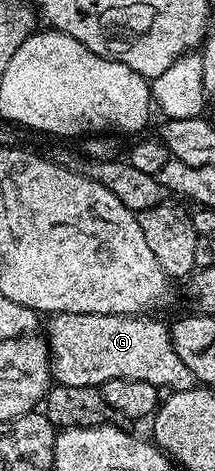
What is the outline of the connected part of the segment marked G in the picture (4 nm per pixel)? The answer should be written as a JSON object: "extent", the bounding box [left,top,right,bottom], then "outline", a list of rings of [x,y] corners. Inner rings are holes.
{"extent":[47,312,194,392],"outline":[[[59,312],[48,317],[47,367],[52,379],[63,386],[95,388],[112,380],[151,382],[158,390],[182,392],[194,387],[191,370],[175,354],[169,328],[140,315],[104,316]]]}

